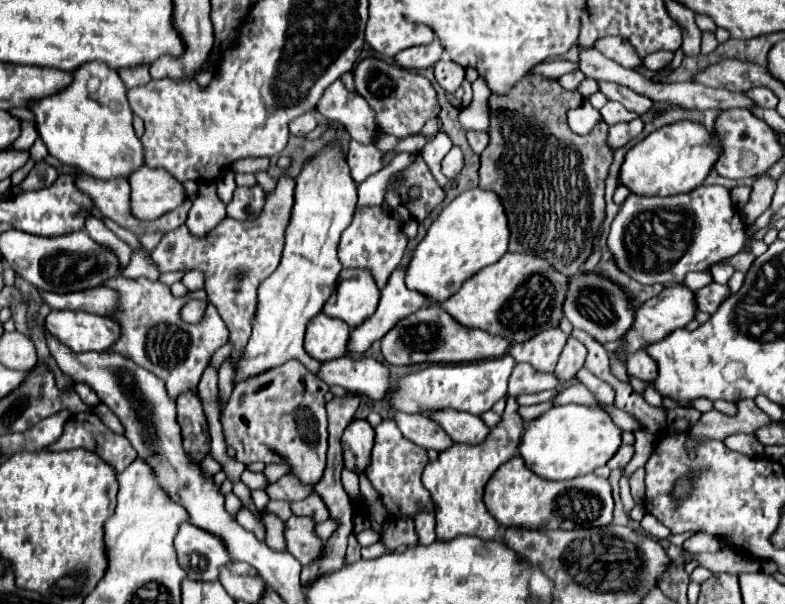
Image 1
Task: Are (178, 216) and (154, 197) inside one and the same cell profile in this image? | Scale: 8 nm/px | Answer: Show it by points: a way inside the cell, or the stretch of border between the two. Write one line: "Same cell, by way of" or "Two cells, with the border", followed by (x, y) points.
Two cells, with the border (128, 180), (131, 185), (131, 212), (141, 220), (156, 220), (167, 212), (180, 208), (181, 204), (184, 204), (188, 199)

